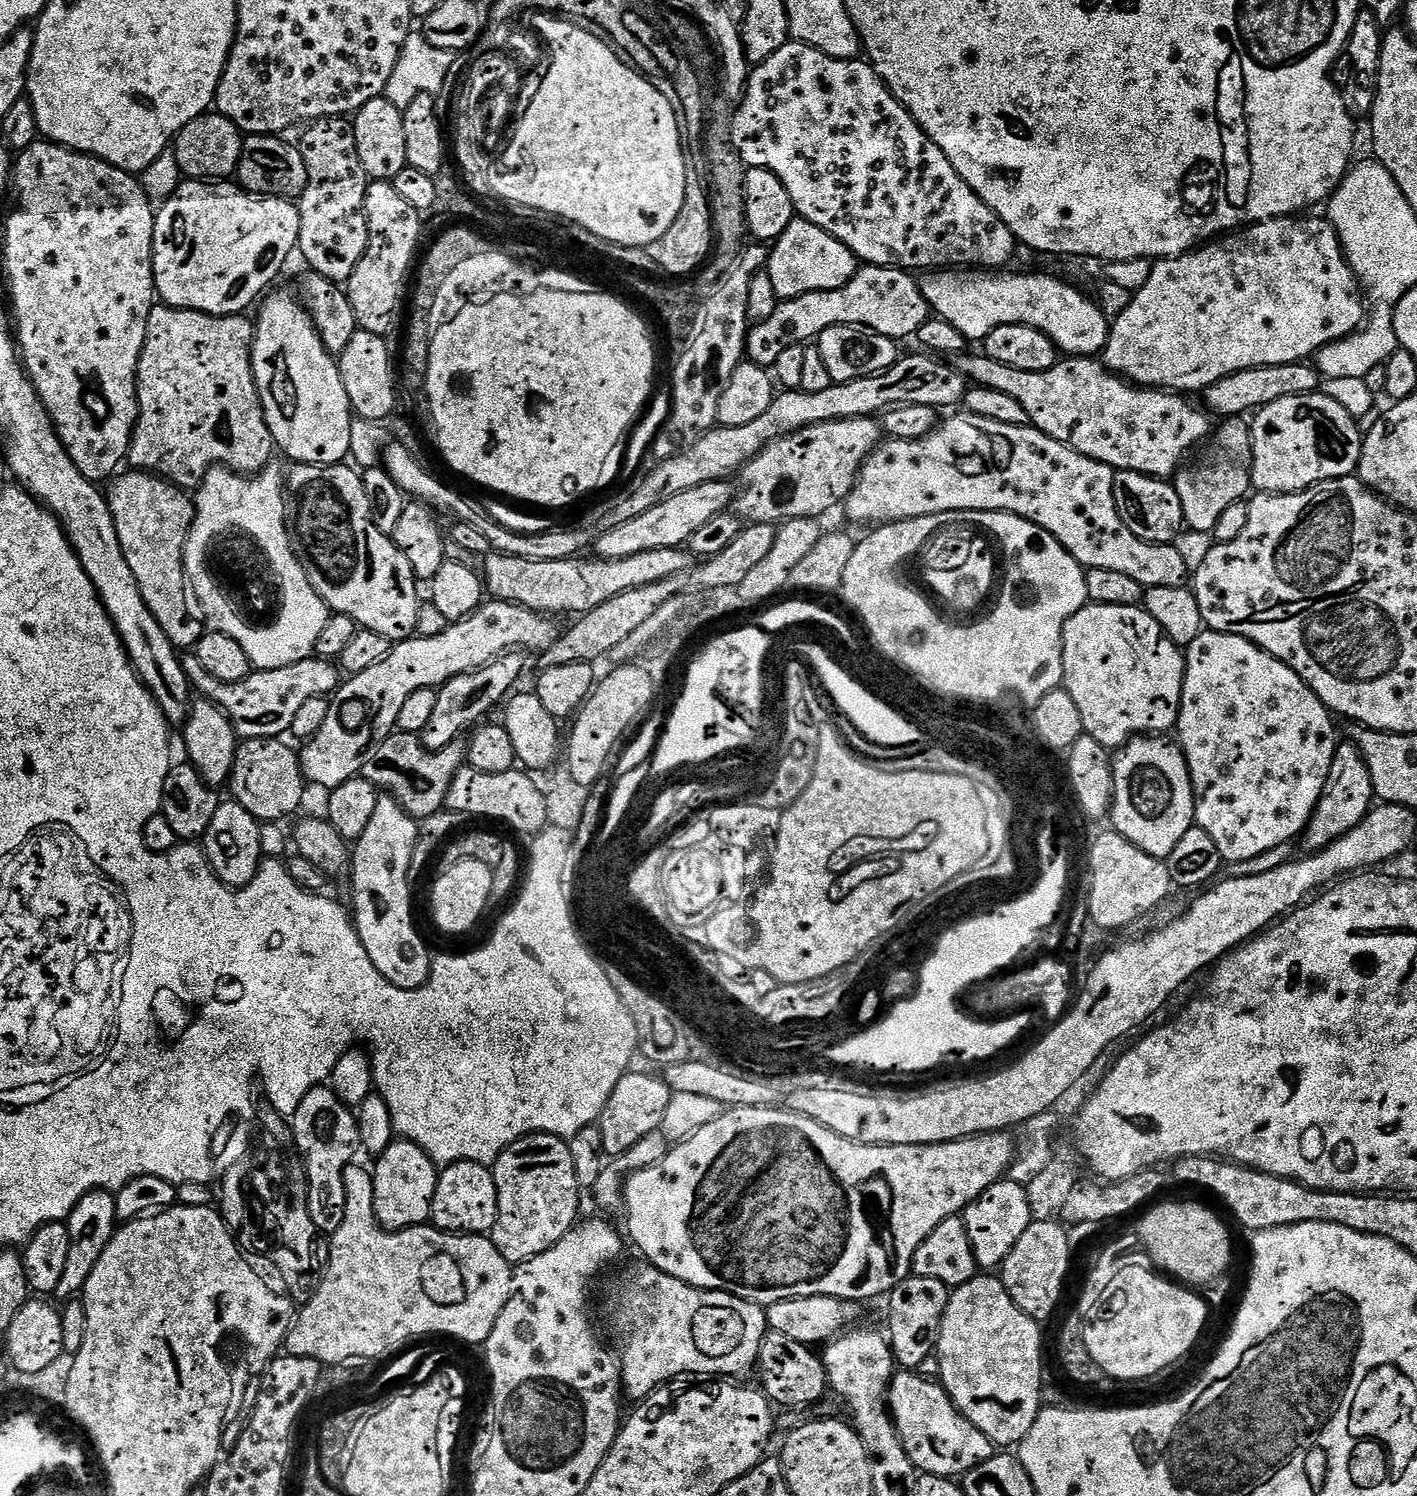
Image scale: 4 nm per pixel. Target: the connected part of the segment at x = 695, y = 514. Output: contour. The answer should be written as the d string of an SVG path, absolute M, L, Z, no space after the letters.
M715 480L702 486L694 486L690 490L682 490L674 494L674 498L666 498L666 502L650 506L646 514L638 514L638 518L618 525L617 528L601 531L595 537L595 555L602 560L618 560L631 558L634 554L642 554L648 550L685 547L694 530L700 529L705 522L710 522L710 518L725 511L733 503L734 488L730 485L731 483Z

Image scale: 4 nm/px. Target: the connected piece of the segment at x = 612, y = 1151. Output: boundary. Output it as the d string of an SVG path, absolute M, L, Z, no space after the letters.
M630 1070L614 1086L614 1094L606 1102L602 1110L598 1127L602 1130L604 1155L608 1158L621 1156L630 1151L646 1134L659 1132L662 1117L666 1114L666 1106L670 1106L673 1090L659 1075L651 1076L648 1072Z

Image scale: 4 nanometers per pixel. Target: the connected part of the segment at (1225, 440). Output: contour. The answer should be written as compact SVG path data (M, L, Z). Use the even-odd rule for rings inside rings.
M1228 418L1221 424L1224 425L1221 428L1219 425L1214 432L1214 440L1216 436L1217 444L1216 453L1209 460L1200 460L1197 464L1185 463L1174 477L1174 487L1178 494L1178 502L1182 502L1185 525L1194 532L1212 533L1214 526L1218 526L1218 517L1234 502L1245 499L1252 488L1250 471L1252 466L1252 429L1249 421L1244 418Z

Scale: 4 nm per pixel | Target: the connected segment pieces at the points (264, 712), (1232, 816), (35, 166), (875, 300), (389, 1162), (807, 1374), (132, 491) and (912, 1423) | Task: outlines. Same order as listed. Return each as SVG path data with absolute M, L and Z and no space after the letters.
M195 654L185 655L182 663L189 685L203 699L216 704L228 716L237 737L244 740L270 740L291 733L298 710L306 702L310 702L310 698L331 697L342 683L341 669L328 658L309 658L274 670L254 670L249 676L242 678L242 682L233 684L214 678L214 674L206 674L202 662L198 662Z
M1205 630L1190 642L1184 652L1184 681L1182 682L1182 702L1180 703L1180 716L1176 719L1175 731L1180 732L1178 743L1184 752L1188 763L1188 773L1192 779L1192 792L1196 795L1195 827L1206 830L1218 846L1221 861L1229 865L1246 862L1250 858L1258 858L1258 854L1266 854L1266 850L1274 850L1274 846L1282 846L1295 841L1308 827L1308 820L1314 814L1318 802L1322 798L1322 790L1326 786L1326 778L1330 778L1330 766L1334 762L1334 754L1338 737L1336 728L1332 725L1333 713L1314 694L1310 686L1286 662L1274 658L1266 650L1262 650L1254 642L1234 634L1222 634Z
M44 138L38 139L15 157L14 188L20 191L20 209L9 218L8 225L4 228L4 276L8 279L8 292L12 295L10 316L14 321L14 336L24 361L24 371L38 390L74 466L78 466L78 470L82 470L88 480L107 481L117 475L119 464L123 465L127 461L132 434L136 430L136 419L140 416L140 403L136 401L136 371L148 333L148 316L152 313L152 307L158 303L152 265L152 243L156 225L154 205L149 200L143 183L133 173L115 168L87 152L75 152L73 148L63 148Z
M864 266L857 271L855 278L838 290L811 292L798 298L781 300L774 314L766 318L766 322L749 327L746 356L751 363L771 369L778 362L779 356L785 350L790 350L790 346L807 345L830 330L830 326L839 324L869 328L878 334L889 336L891 340L903 342L907 336L908 339L915 337L918 329L929 318L928 302L917 277L911 271Z
M399 1138L393 1139L392 1145L378 1157L375 1164L372 1172L372 1209L380 1225L389 1232L427 1225L432 1215L438 1165L416 1144Z
M771 1330L765 1334L755 1371L760 1372L759 1387L773 1405L781 1404L784 1410L804 1410L807 1404L816 1404L824 1395L829 1395L828 1375L823 1359L812 1352L815 1351L809 1345L794 1342L794 1338L786 1338L786 1334Z
M139 470L127 471L124 474L119 473L111 481L113 484L110 490L107 489L106 492L111 516L114 518L115 530L118 531L118 538L122 544L122 552L138 581L139 590L142 591L142 598L145 599L146 606L149 606L150 612L154 614L154 618L157 618L162 630L166 631L166 636L178 650L191 649L195 647L206 631L204 622L186 624L184 620L186 616L184 598L188 587L186 551L189 530L196 516L195 501L183 489L163 477Z
M900 1370L893 1375L888 1383L888 1410L917 1473L960 1478L974 1470L974 1466L986 1462L986 1458L997 1455L997 1445L958 1411L943 1384L922 1378L915 1371Z

